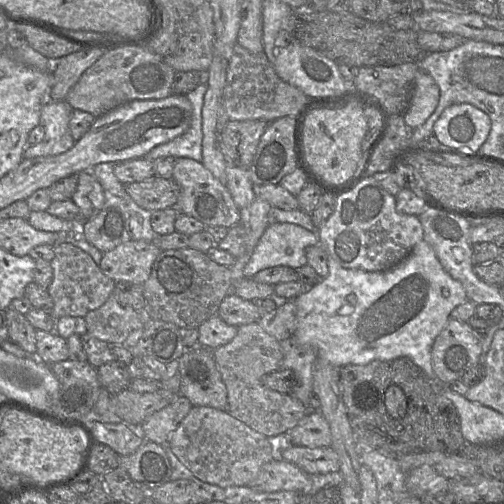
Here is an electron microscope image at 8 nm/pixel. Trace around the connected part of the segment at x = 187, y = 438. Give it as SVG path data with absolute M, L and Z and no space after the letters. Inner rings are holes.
M193 406L178 427L170 434L168 443L180 462L199 480L220 487L229 487L249 486L257 477L262 466L278 456L282 438L272 440L251 429L225 410L207 406Z

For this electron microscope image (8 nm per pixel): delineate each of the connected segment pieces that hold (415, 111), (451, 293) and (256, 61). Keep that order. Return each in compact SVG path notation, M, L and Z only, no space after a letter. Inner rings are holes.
M419 70L415 77L414 93L410 105L404 113L405 123L415 129L435 111L440 97L440 90L434 79Z
M422 240L410 254L395 267L384 271L365 271L342 267L328 257L328 274L294 298L296 327L291 337L312 349L317 358L337 368L349 364L364 365L373 360L392 360L408 357L430 378L437 379L431 364L435 339L451 318L451 312L468 298L463 285L452 278L442 267L433 248Z
M236 43L227 68L223 105L229 120L264 120L272 122L283 116L297 117L311 98L299 88L283 81L264 52L252 53Z

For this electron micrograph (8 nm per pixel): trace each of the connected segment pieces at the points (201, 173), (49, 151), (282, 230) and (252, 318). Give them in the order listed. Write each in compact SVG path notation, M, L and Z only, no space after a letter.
M176 158L172 179L179 187L176 209L201 221L205 226L224 226L230 228L240 223L240 209L234 203L226 185L217 179L205 166L191 158Z
M46 101L41 109L41 122L45 128L43 140L28 146L23 158L55 156L69 150L75 140L71 135L69 122L74 109L66 101Z
M272 221L245 265L244 277L274 266L296 269L307 263L305 250L319 244L317 231L309 231L293 223Z
M232 291L224 297L218 309L218 315L234 326L257 322L262 314L253 301L243 299Z

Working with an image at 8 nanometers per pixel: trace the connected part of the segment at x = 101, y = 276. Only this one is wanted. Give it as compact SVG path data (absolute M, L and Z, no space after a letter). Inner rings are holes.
M71 242L55 245L54 253L50 261L53 278L47 288L53 300L51 313L54 318L85 317L88 312L102 306L112 294L116 282L102 272L99 264L88 253Z

